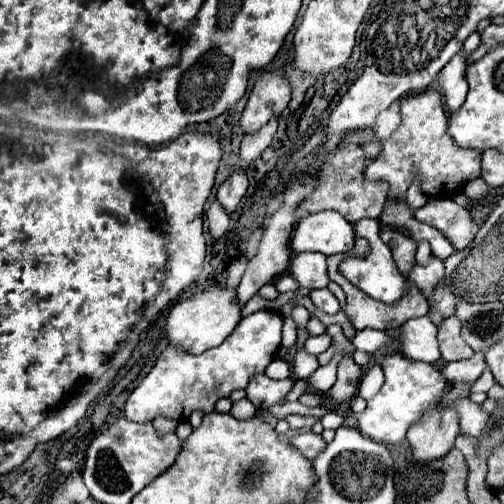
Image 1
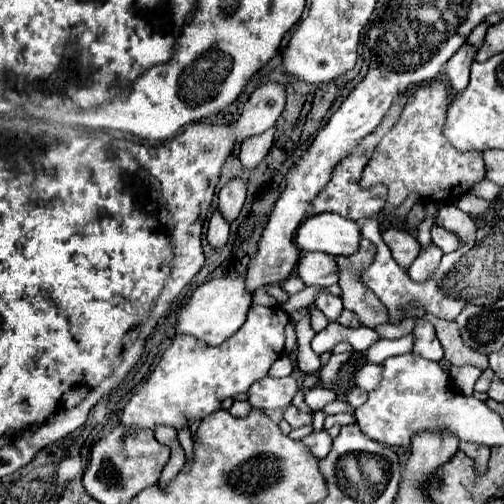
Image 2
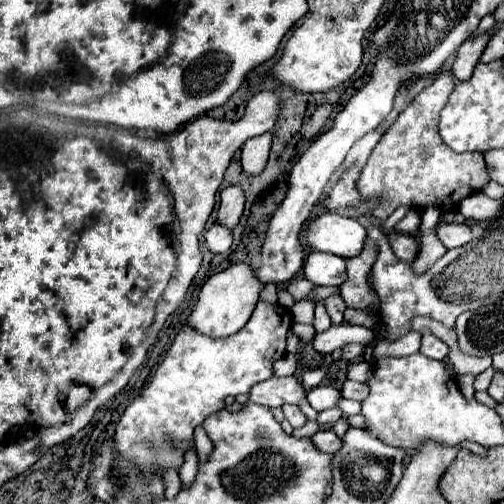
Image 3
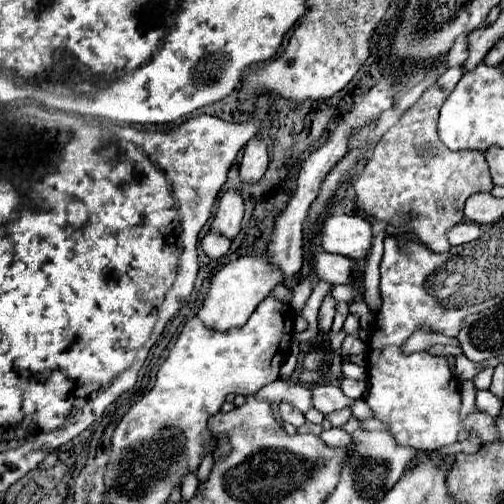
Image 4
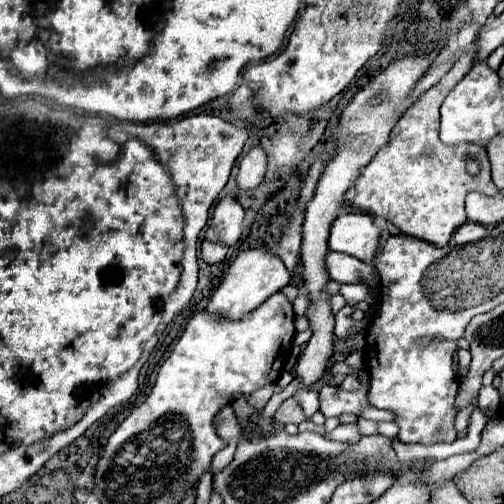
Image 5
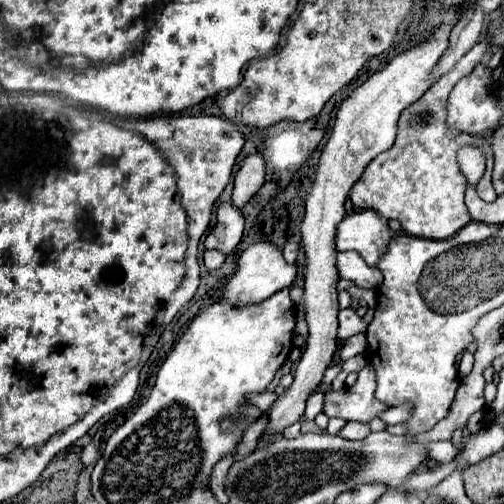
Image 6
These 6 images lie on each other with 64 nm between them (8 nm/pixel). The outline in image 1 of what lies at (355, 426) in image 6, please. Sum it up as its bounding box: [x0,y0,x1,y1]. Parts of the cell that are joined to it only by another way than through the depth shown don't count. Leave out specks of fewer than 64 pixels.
[288,432,324,460]

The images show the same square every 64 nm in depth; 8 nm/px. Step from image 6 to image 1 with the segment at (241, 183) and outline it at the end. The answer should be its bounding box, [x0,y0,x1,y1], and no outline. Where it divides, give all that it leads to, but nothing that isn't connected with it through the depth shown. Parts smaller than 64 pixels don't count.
[240,116,278,162]

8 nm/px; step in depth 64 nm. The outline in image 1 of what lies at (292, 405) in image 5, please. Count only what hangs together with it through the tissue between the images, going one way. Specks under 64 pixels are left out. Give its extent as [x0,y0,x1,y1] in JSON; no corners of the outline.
[288,416,318,428]

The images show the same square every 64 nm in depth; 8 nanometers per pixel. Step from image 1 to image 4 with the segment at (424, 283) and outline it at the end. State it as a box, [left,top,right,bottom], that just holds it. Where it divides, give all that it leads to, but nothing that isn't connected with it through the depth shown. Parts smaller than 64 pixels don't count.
[354,66,492,252]

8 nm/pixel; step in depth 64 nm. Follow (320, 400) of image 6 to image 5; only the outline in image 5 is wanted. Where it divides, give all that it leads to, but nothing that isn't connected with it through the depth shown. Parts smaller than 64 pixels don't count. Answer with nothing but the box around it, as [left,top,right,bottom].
[292,388,318,418]

